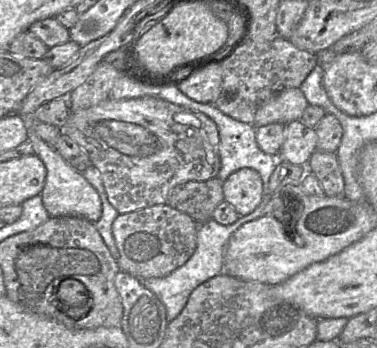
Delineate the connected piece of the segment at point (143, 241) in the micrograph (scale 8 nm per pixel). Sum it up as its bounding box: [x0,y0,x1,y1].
[112,204,197,280]

